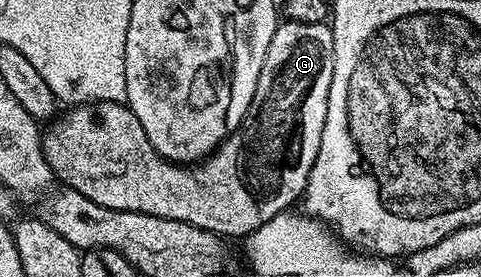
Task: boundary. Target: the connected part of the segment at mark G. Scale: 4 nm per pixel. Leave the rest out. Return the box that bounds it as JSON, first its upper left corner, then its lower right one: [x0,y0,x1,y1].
[41,21,335,240]

